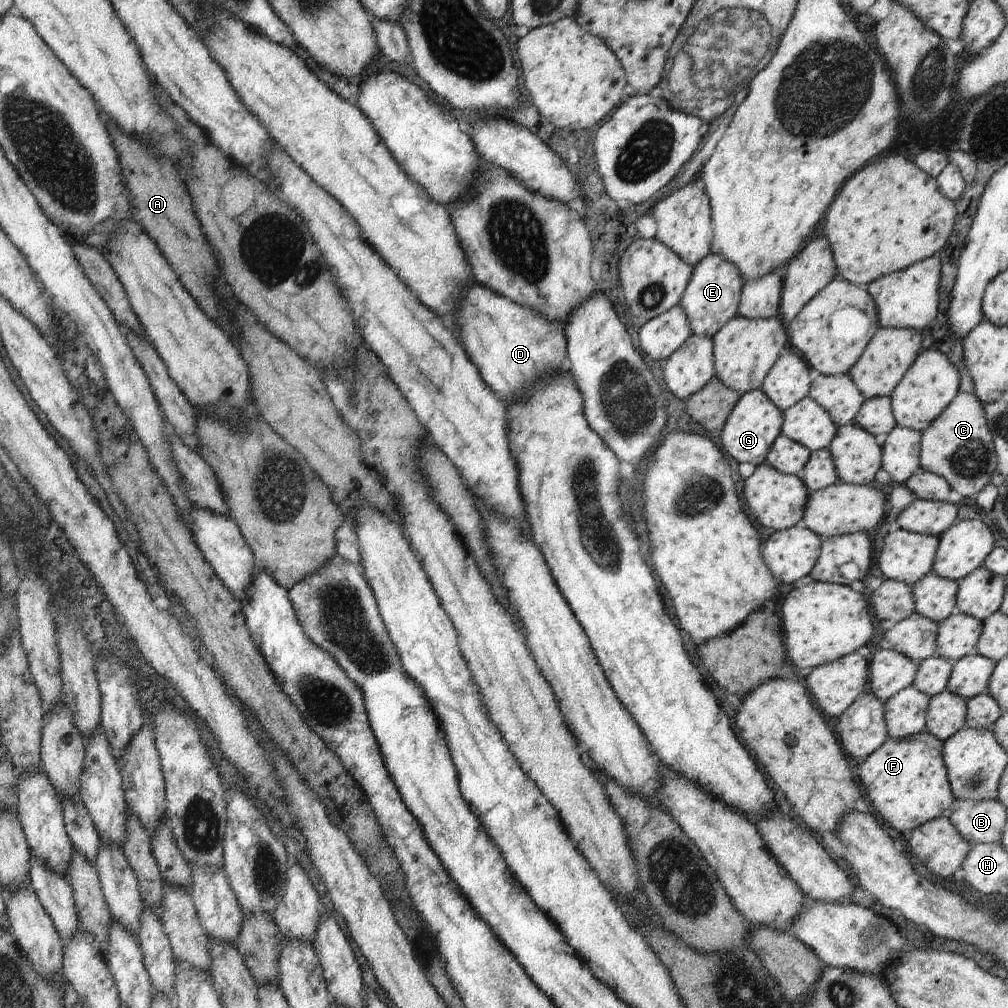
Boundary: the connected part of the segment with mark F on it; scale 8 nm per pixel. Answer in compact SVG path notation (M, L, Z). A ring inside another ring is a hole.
M924 730L908 738L890 737L878 750L859 762L857 780L863 788L867 804L878 810L884 822L898 832L914 830L925 822L945 816L955 801L943 759L944 743Z

